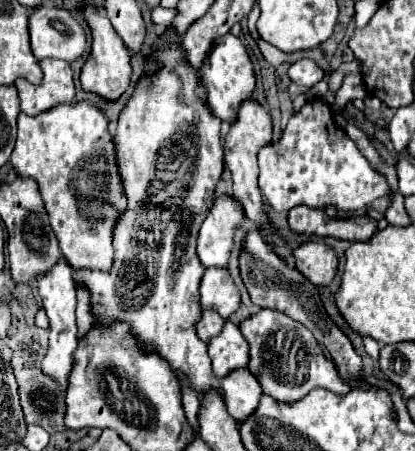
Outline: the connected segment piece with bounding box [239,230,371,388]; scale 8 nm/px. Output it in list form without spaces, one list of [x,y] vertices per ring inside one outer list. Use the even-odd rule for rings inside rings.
[[[249,230],[247,236],[245,236],[245,244],[243,244],[241,254],[239,254],[239,272],[241,272],[243,284],[245,284],[253,304],[257,304],[259,308],[279,310],[279,312],[287,314],[289,318],[293,318],[293,320],[301,322],[303,326],[307,326],[311,330],[311,334],[317,338],[317,342],[327,348],[327,352],[333,358],[333,364],[337,366],[337,372],[341,374],[341,378],[345,378],[347,384],[359,386],[359,388],[369,388],[371,386],[369,382],[365,382],[361,356],[351,346],[349,338],[327,316],[317,288],[295,266],[289,266],[287,262],[281,262],[277,258],[277,254],[273,252],[273,248],[255,230]]]

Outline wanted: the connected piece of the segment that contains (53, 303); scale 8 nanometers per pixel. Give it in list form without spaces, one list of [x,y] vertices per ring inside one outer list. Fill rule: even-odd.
[[[61,258],[61,262],[57,266],[53,266],[53,270],[49,270],[49,274],[45,274],[45,278],[37,278],[37,288],[39,288],[39,294],[41,294],[41,300],[43,300],[43,310],[47,312],[49,316],[49,348],[47,348],[47,354],[43,358],[43,372],[45,376],[49,376],[53,382],[59,384],[61,392],[65,392],[67,384],[69,384],[69,374],[71,374],[71,368],[73,368],[73,352],[77,350],[77,326],[75,326],[75,304],[77,304],[77,298],[75,298],[75,284],[73,284],[73,278],[71,278],[71,266]]]

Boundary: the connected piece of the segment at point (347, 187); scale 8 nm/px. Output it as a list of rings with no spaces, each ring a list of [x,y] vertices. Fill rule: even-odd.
[[[319,98],[291,116],[277,144],[259,152],[259,168],[259,188],[277,212],[289,212],[299,204],[313,208],[333,204],[337,210],[357,210],[389,192],[385,178],[371,168],[355,142],[333,124],[331,108]]]

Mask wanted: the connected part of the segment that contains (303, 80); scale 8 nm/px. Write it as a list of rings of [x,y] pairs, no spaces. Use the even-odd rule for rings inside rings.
[[[301,58],[301,60],[293,62],[289,66],[287,74],[289,74],[289,80],[291,82],[295,82],[299,86],[305,86],[305,88],[315,86],[325,76],[325,72],[313,60],[309,60],[309,58]]]

